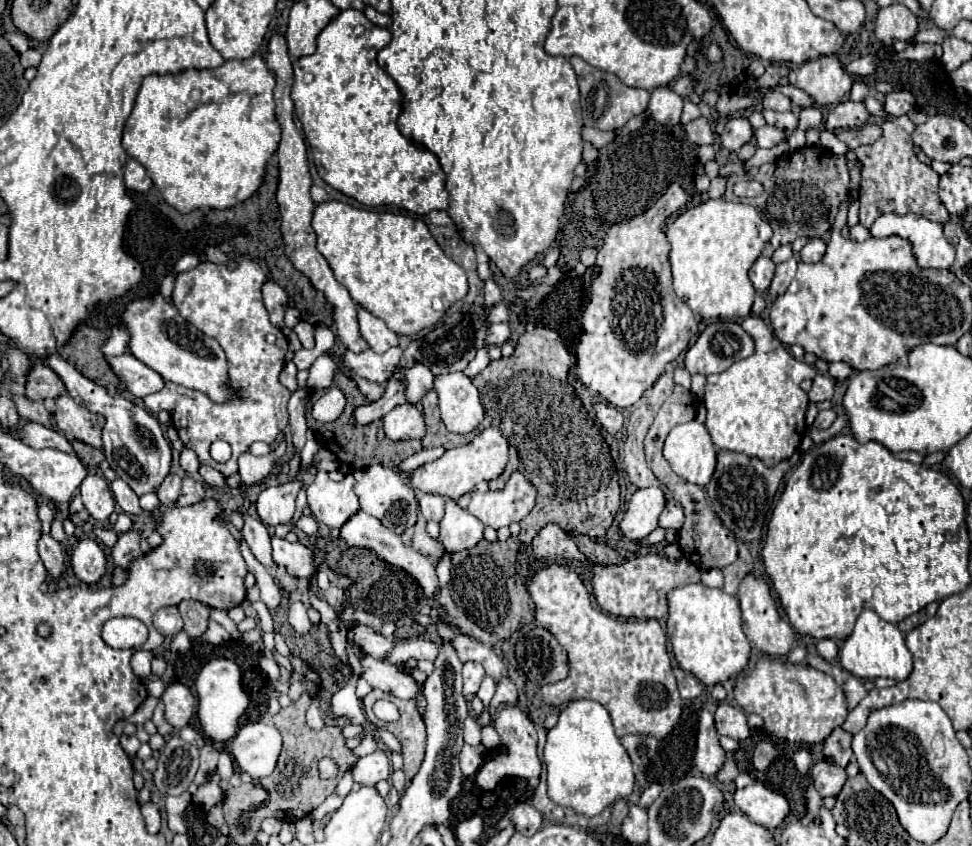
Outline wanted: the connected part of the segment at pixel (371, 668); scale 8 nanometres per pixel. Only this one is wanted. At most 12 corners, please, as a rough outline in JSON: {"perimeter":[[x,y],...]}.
{"perimeter":[[363,657],[361,677],[375,689],[413,699],[425,717],[425,697],[411,675],[389,661]]}

